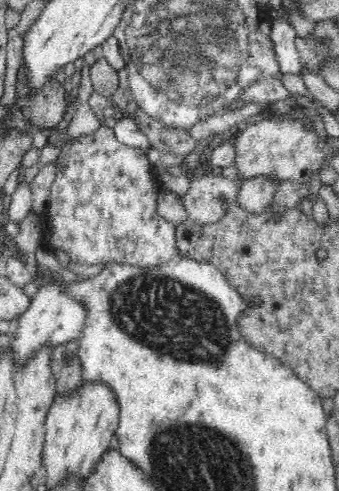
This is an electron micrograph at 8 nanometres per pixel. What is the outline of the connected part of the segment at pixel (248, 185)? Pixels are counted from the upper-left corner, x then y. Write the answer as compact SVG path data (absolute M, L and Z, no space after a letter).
M255 176L241 183L237 193L236 203L248 208L250 212L261 212L272 201L277 191L275 178L267 176Z

